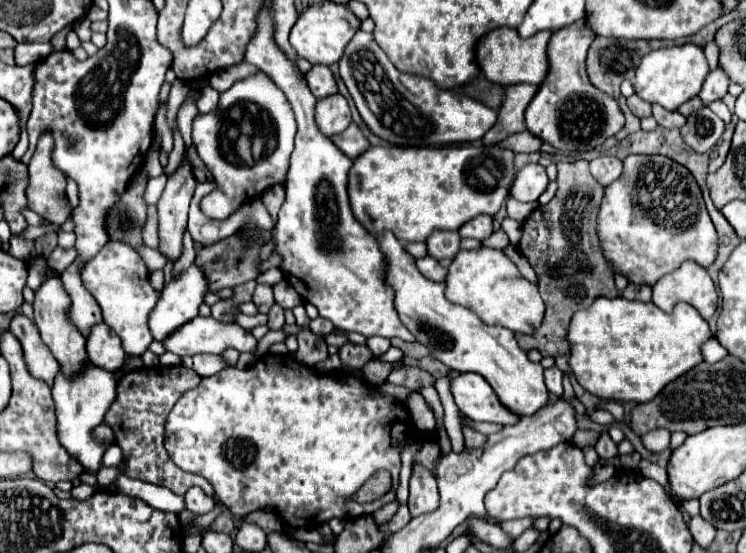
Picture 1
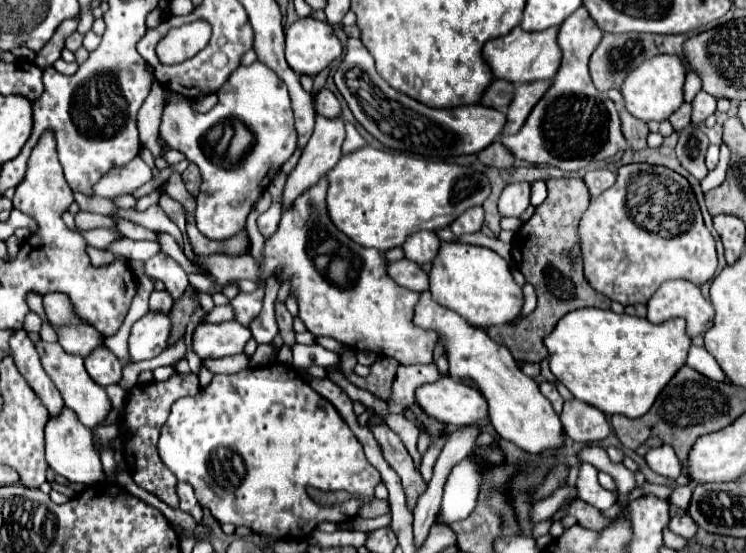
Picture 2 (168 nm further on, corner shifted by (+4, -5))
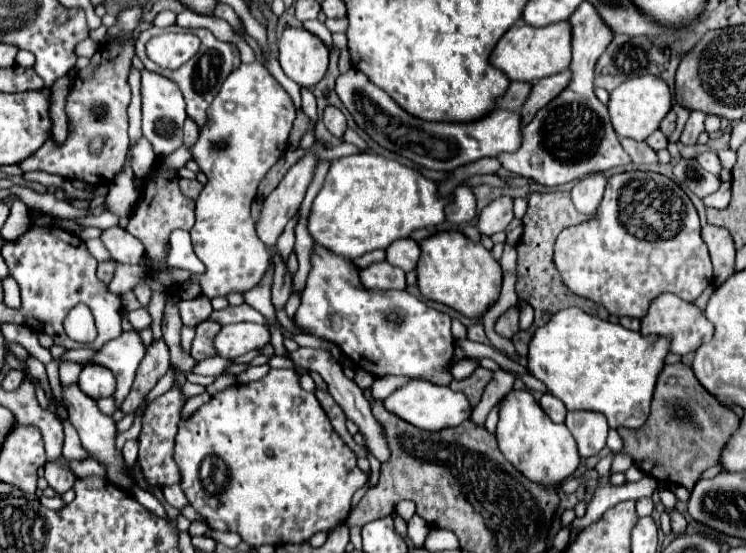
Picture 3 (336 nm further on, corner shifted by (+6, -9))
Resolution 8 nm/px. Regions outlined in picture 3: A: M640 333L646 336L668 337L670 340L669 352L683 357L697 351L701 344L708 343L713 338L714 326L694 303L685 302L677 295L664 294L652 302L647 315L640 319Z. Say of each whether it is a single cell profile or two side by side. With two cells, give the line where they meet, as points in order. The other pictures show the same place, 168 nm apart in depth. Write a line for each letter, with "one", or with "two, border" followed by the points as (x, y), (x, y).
A: one

